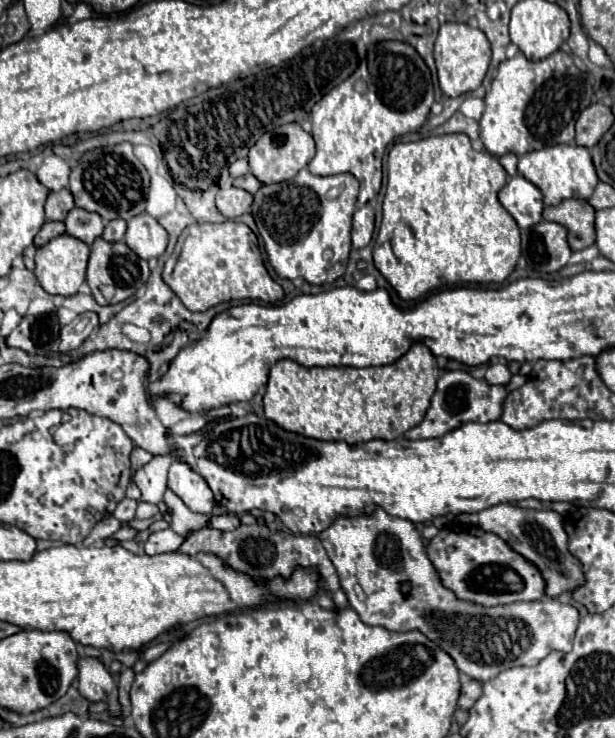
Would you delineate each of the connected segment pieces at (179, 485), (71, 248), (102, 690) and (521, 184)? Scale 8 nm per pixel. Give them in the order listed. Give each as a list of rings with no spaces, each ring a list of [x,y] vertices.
[[[172,461],[168,471],[168,489],[176,493],[194,513],[210,513],[214,507],[214,495],[210,487],[188,463]]]
[[[60,235],[36,251],[36,277],[50,295],[70,297],[86,281],[90,247],[76,237]]]
[[[80,657],[78,681],[80,681],[80,687],[78,687],[80,695],[84,695],[88,701],[108,701],[108,711],[112,715],[120,715],[116,683],[100,659]]]
[[[522,175],[512,177],[498,193],[502,207],[514,217],[520,229],[532,227],[542,221],[542,193]]]

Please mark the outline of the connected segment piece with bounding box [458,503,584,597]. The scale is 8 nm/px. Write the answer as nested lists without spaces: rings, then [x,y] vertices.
[[[502,503],[490,509],[484,509],[480,513],[460,515],[458,521],[476,525],[482,531],[496,533],[500,539],[504,539],[510,545],[510,549],[514,549],[526,561],[536,565],[536,569],[540,569],[540,575],[544,577],[548,597],[560,597],[562,593],[574,593],[580,585],[584,585],[582,565],[580,561],[576,561],[576,557],[572,557],[572,553],[568,553],[568,535],[564,531],[562,515],[552,513],[552,509],[532,511],[532,509],[520,509],[512,503]]]

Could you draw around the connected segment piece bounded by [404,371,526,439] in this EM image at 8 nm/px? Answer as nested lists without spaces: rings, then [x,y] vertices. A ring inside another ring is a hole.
[[[446,371],[440,379],[438,379],[438,387],[436,393],[432,397],[430,409],[424,417],[424,421],[418,427],[412,427],[410,431],[404,433],[404,437],[408,439],[432,439],[432,437],[442,437],[444,433],[460,427],[462,423],[468,421],[476,421],[476,423],[490,423],[500,419],[500,407],[508,395],[508,391],[518,389],[520,385],[524,385],[526,377],[524,375],[514,375],[510,379],[508,385],[490,385],[484,379],[474,379],[470,373],[466,371]]]

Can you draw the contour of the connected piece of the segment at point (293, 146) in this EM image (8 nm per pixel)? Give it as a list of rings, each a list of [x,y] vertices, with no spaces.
[[[288,123],[288,125],[276,127],[274,131],[264,133],[264,137],[260,137],[260,141],[252,145],[248,153],[250,171],[264,185],[282,183],[282,181],[292,179],[300,169],[304,169],[312,161],[312,157],[314,157],[314,139],[298,123]]]

